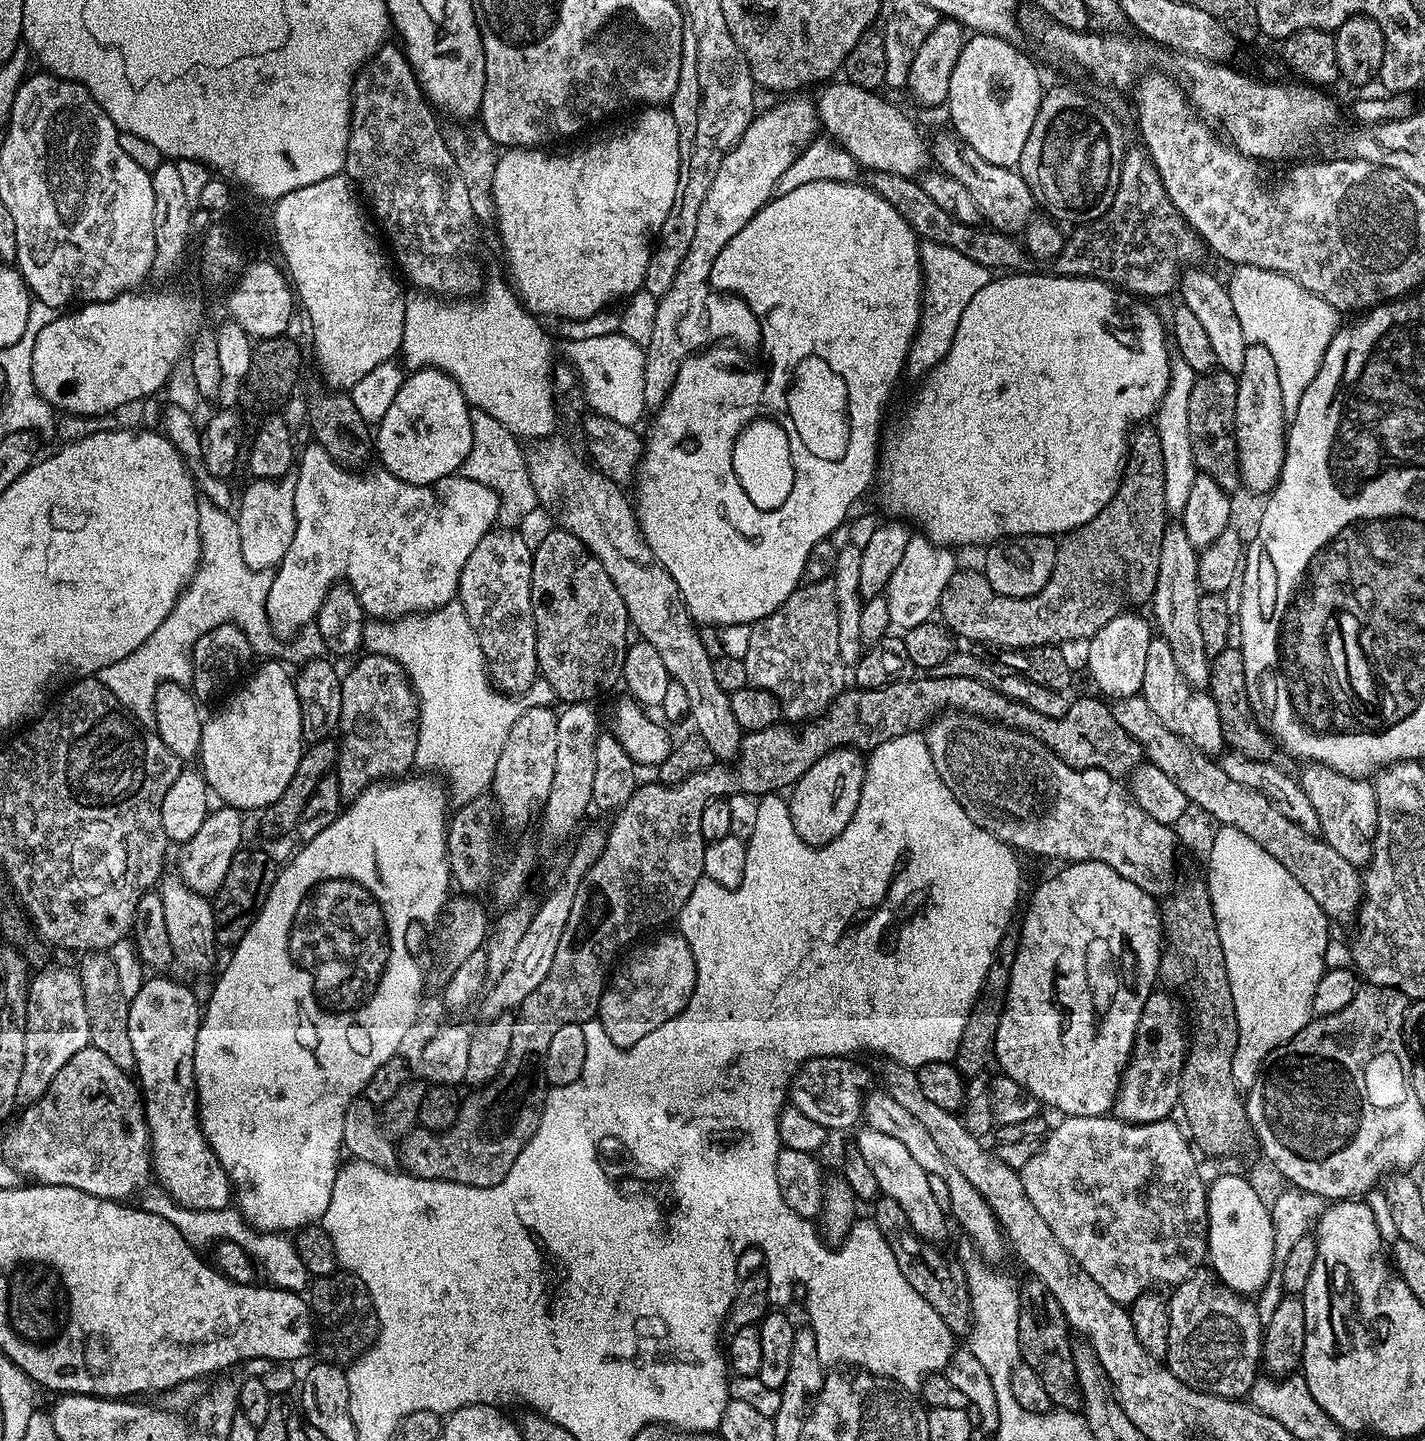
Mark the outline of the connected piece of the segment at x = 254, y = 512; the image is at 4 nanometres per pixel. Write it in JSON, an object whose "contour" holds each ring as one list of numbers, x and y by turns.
{"contour":[[295,475,281,476,278,480,253,479,252,485,240,496,240,512,235,513,240,549,246,566,255,572,275,569,282,562,286,550,290,550,290,538,294,538,296,515,294,514]]}

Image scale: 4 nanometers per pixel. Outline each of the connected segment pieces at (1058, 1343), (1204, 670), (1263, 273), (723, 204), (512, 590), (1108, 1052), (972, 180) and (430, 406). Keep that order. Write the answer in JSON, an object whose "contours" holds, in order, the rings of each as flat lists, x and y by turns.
{"contours":[[[1029,1275,1027,1279,1028,1281,1024,1285,1020,1284,1018,1288,1020,1294,1018,1346,1020,1347,1021,1361,1026,1366,1030,1366,1030,1370,1034,1370,1034,1374,1038,1374,1038,1378,1042,1378,1042,1386,1046,1386,1046,1394,1050,1394,1050,1402,1056,1408,1079,1409,1081,1407,1080,1387,1076,1381,1076,1371,1074,1370,1074,1358,1072,1357,1074,1340,1071,1340,1073,1337,1070,1335,1068,1319,1066,1314,1062,1314,1062,1306,1056,1304,1050,1290,1046,1290,1046,1282,1042,1282,1034,1275]],[[1180,522,1169,523,1162,538,1162,554,1158,562,1158,582,1152,594,1150,609,1154,628,1170,646,1174,653,1174,662,1178,662,1178,670,1182,670,1182,678,1193,688,1207,689,1210,670,1210,658,1206,654,1206,646,1202,646,1202,630,1198,626,1198,602,1202,589,1198,582,1197,549,1191,544,1186,530]],[[1248,265,1241,272,1242,298,1237,301,1237,312,1245,343,1262,345,1273,355,1281,383,1284,417,1292,421,1298,414,1302,394,1321,369,1326,348,1342,326,1341,313,1281,272]],[[796,94,791,98,781,100,784,100,781,104,779,102,773,103,771,107,765,108,759,114,753,115,752,121,748,123,746,130,742,134,742,138,738,138,736,145,722,158,722,166,718,166,718,174,714,174,714,182,710,182,710,191,706,193,706,199,702,201,702,210,698,210,697,228,694,230,694,239,690,243,689,252,683,258,682,264,678,266,677,274,674,276,674,282,670,286,670,290,666,290,666,294,657,299,657,314,654,315,654,334,651,335,650,344,644,353,644,357,646,358,646,383,644,387,645,409,655,410,660,407,662,402,666,402,666,398,674,386,674,378,678,378,678,370,684,365,681,356,684,356,689,348,695,348,695,344,701,343,705,323,704,295,710,274,716,271,717,255,722,254,722,246,726,246,726,242,730,242,730,238,734,238,734,234,738,234,738,230,742,230,742,226,746,226,746,222,750,222,750,218,754,218,754,214,758,214,758,210,762,210,762,206,772,199,776,189,776,183,778,182,778,178,782,176,783,171,790,166,790,162,794,162,794,158,798,158,800,151,811,140,817,139,818,129,820,128,820,117,816,115,815,103,811,99,807,100,804,94]],[[497,526,484,535,482,542,478,542,478,546,474,546,470,558,466,558,466,566,462,566,462,578,458,593,460,605,464,607,466,618,470,618,470,626,474,626,474,634,478,638,478,646,484,655,484,663,488,665,488,674,492,683,505,694,524,692,538,678,536,623,530,598,532,553,533,549,530,544,528,548,520,530]],[[1078,861,1065,863,1061,872,1044,880,1032,892,1032,901,1024,912,1024,925,1018,928,1020,945,1018,954,1012,963,1010,986,1006,1006,1002,1014,1002,1022,996,1035,995,1059,1000,1060,1003,1075,1014,1078,1035,1096,1041,1105,1057,1108,1064,1116,1106,1116,1113,1111,1116,1095,1120,1089,1120,1075,1128,1064,1132,1053,1134,1034,1138,1026,1138,1018,1142,1014,1142,1006,1146,1006,1146,998,1158,984,1160,970,1160,949,1164,947,1164,925,1160,923,1160,908,1157,897,1146,890,1139,889,1129,878,1112,869,1109,865,1098,861]],[[951,131,948,132,942,133,941,136,931,137,930,156,935,167,945,176,954,178,962,182,962,186,966,186,966,191,974,198,974,203,978,206,981,221,987,227,994,228,997,232,1023,233,1037,215,1038,205,1032,196,1030,186,1026,186,1019,171,1016,168,1003,168,986,162,986,158,982,158,978,150,964,143]],[[417,368,405,375,402,390,378,421,374,452,390,474,411,484,433,484,463,469,472,445,470,405,462,390,436,368]]]}

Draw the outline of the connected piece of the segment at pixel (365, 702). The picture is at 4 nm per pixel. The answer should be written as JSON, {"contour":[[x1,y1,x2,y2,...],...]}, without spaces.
{"contour":[[364,654,356,662,357,664,348,673,346,671,343,673,340,682,342,714,338,729,338,753,334,775,338,778,338,790,345,802,357,800,371,784,384,782,389,778,400,778,413,771,420,725,420,705,416,699,416,692,412,689,408,673,402,670,398,662,394,662,394,658]]}

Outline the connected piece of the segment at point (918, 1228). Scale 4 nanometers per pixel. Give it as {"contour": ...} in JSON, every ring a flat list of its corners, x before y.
{"contour":[[867,1126,861,1127,856,1134,854,1151,862,1154,862,1158,866,1158,870,1165,870,1170,874,1170,874,1178,878,1178,881,1193,892,1196,894,1202,898,1202,898,1206,906,1210,906,1218,910,1218,910,1226,917,1236,929,1242,940,1242,948,1232,949,1221,946,1219,946,1209,938,1206,938,1198,934,1198,934,1192,930,1190,928,1172,922,1170,918,1162,914,1162,910,1150,906,1150,906,1146,898,1142,898,1138,890,1138,890,1134,882,1134]]}

